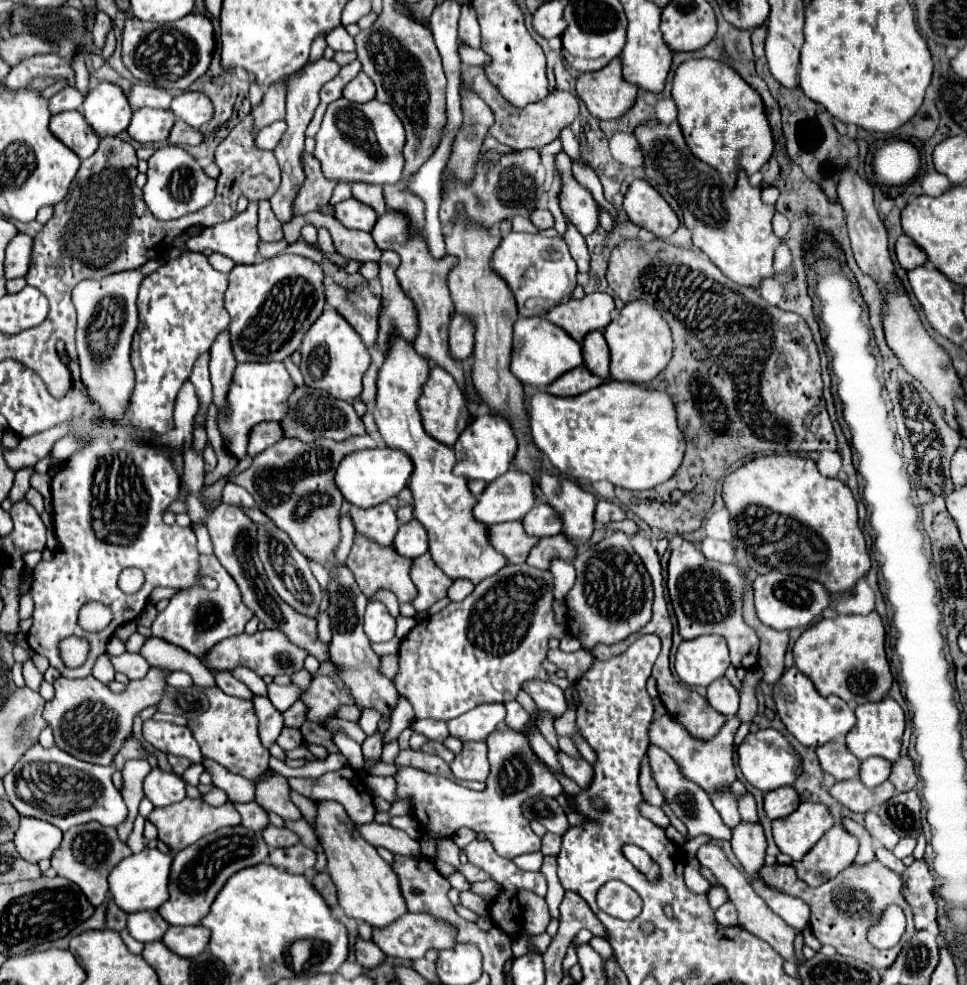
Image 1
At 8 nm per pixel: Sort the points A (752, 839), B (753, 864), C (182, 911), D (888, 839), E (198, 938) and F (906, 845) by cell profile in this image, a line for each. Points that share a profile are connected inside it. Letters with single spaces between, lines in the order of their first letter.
A B
C
D
E
F

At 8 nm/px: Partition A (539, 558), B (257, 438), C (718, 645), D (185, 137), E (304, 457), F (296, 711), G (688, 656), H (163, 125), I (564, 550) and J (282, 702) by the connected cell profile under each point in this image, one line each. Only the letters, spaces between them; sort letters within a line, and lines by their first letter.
A I
B
C G
D
E
F
H
J

